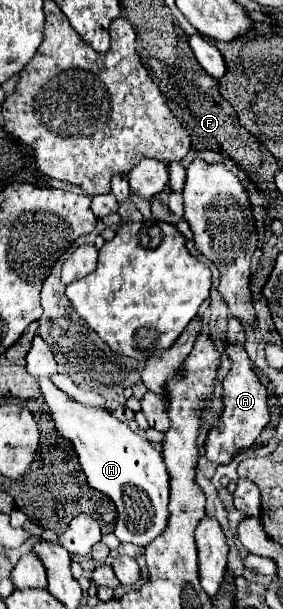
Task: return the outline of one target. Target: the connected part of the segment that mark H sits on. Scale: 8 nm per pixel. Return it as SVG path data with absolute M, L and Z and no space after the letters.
M48 377L40 379L40 389L46 405L50 407L54 423L60 425L60 435L70 437L74 443L78 461L84 475L88 477L90 487L118 503L118 521L112 533L116 533L120 541L138 547L150 545L158 535L164 533L170 517L170 475L166 471L162 453L148 439L134 433L126 423L118 421L110 411L84 407L72 401Z

